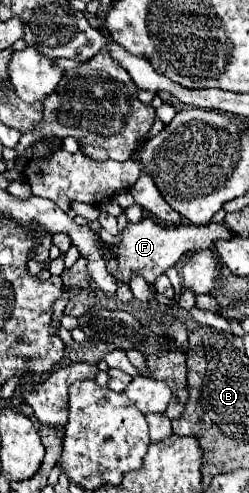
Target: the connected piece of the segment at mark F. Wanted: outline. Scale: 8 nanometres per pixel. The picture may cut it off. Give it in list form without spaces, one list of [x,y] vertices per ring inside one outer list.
[[[144,218],[136,224],[128,224],[126,230],[122,232],[122,242],[118,246],[106,246],[104,258],[108,260],[110,256],[118,256],[120,262],[120,280],[130,282],[134,274],[144,276],[146,280],[154,282],[158,276],[162,276],[170,266],[174,266],[184,254],[188,252],[200,252],[204,248],[210,248],[216,240],[226,240],[232,238],[230,230],[226,224],[206,224],[206,226],[194,226],[188,222],[182,222],[178,226],[162,226],[154,218]]]

